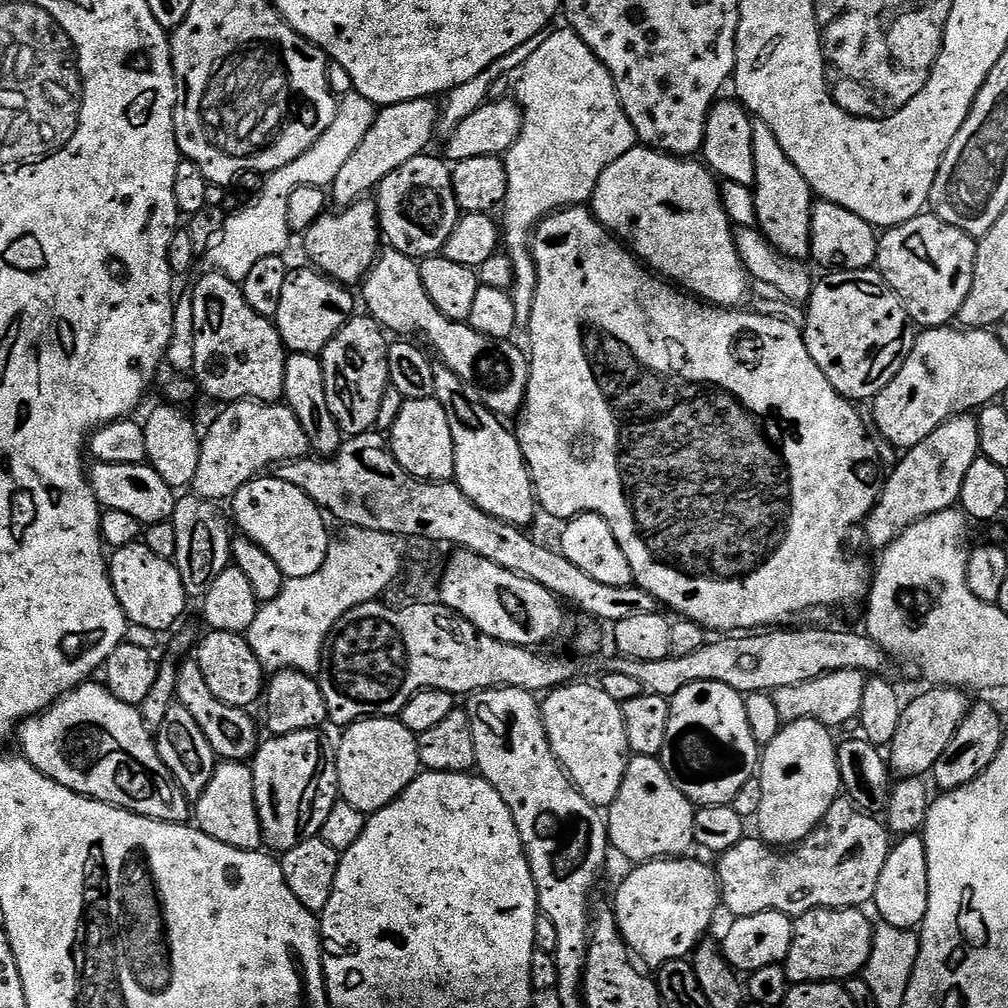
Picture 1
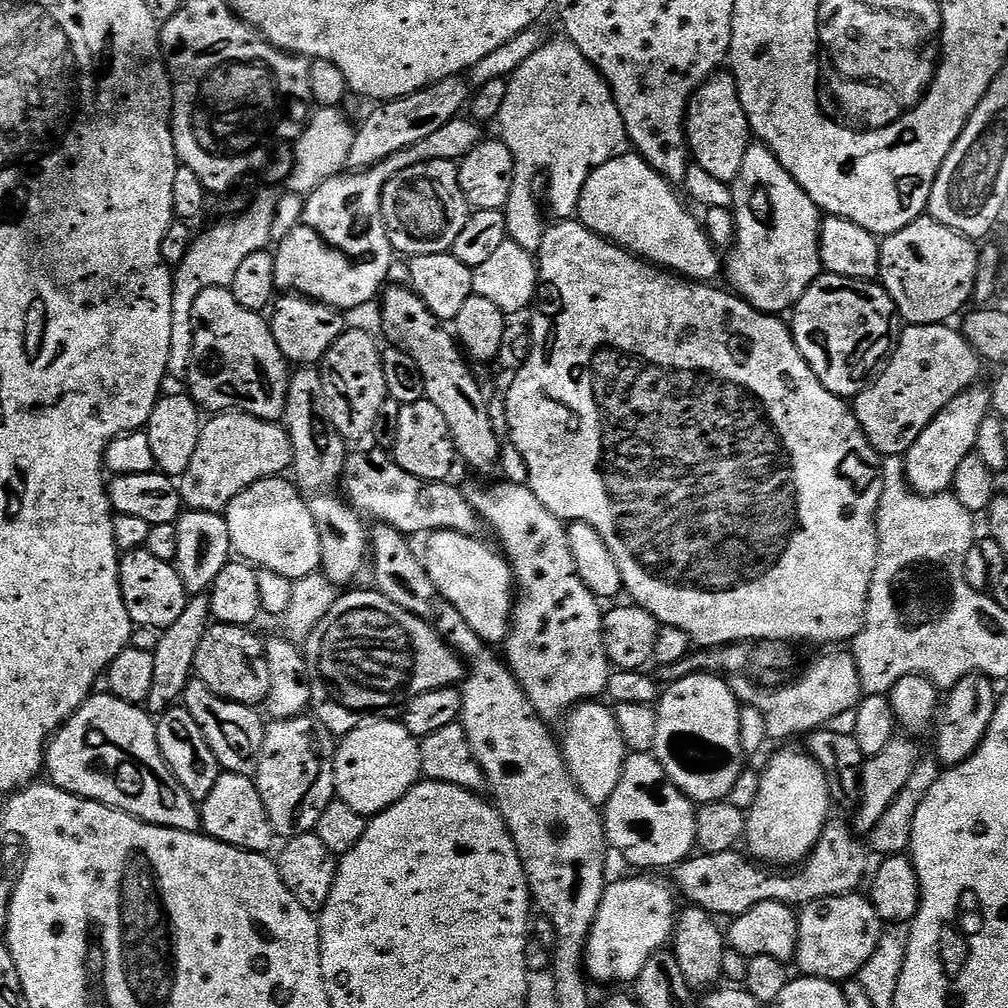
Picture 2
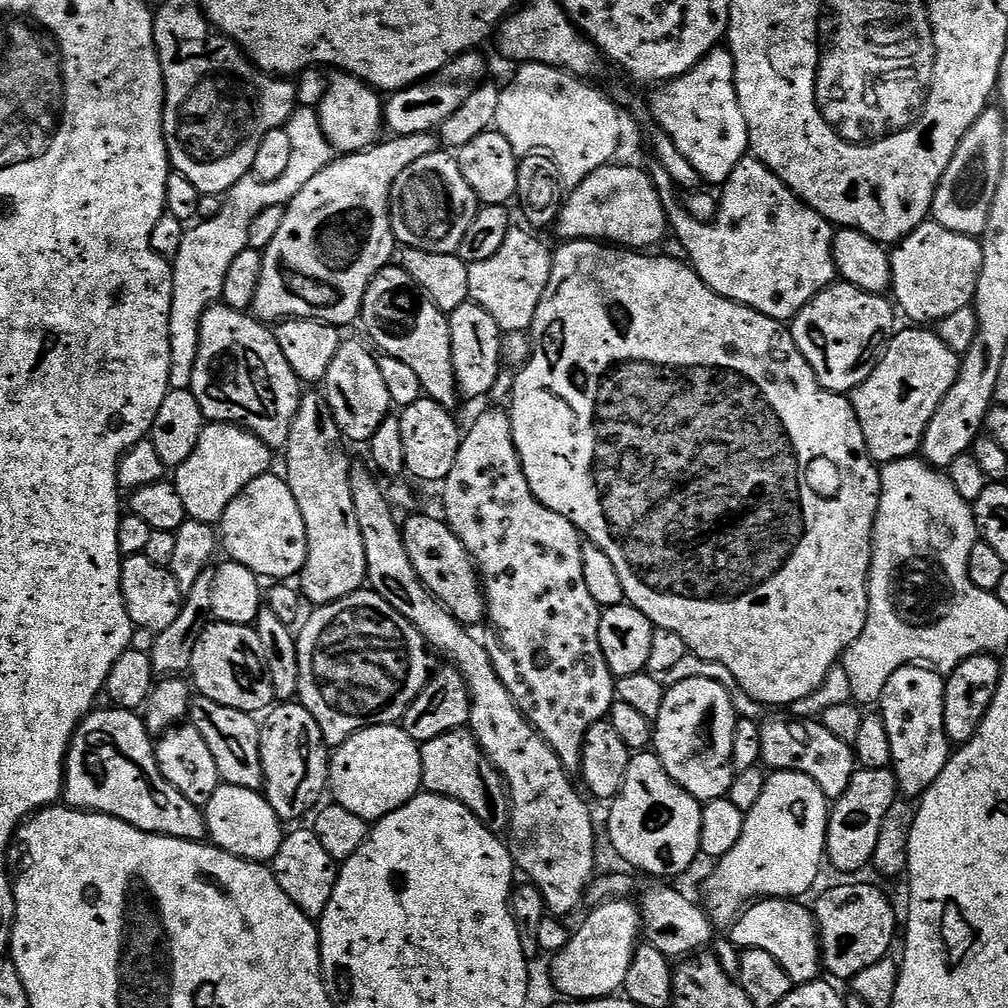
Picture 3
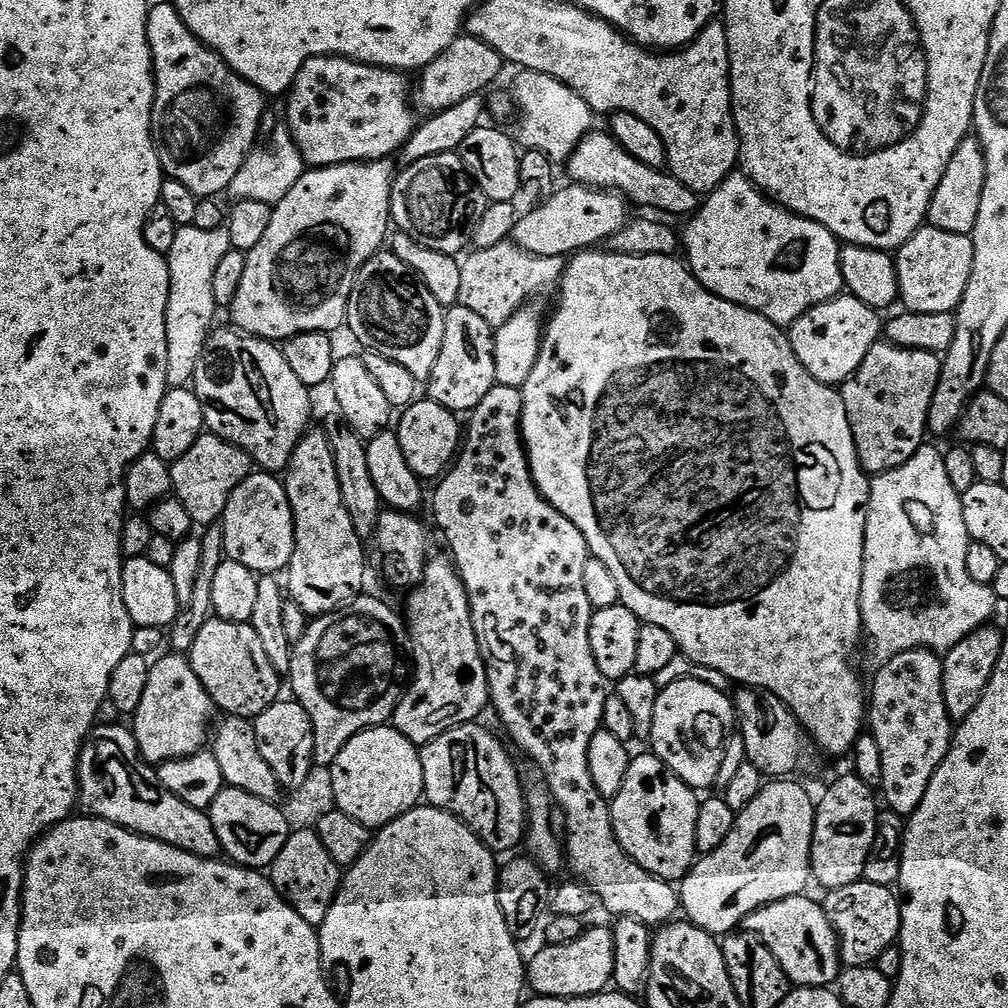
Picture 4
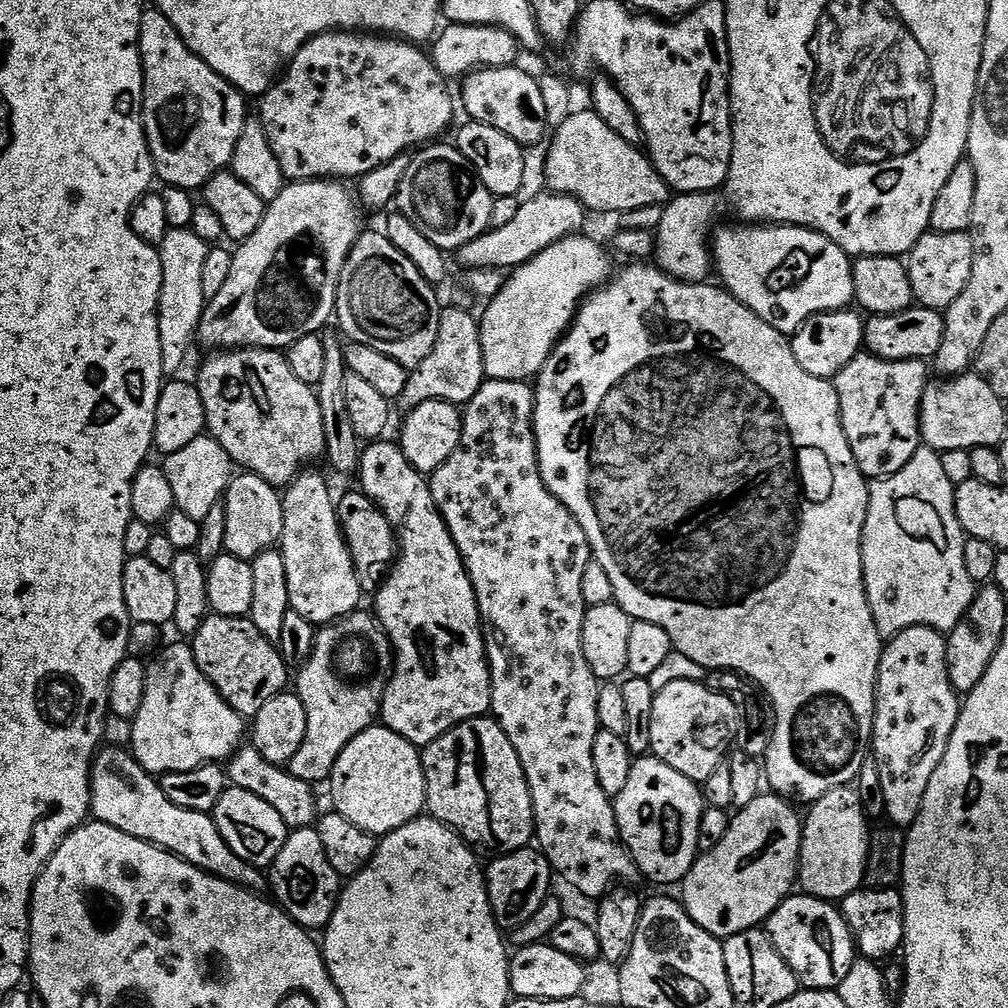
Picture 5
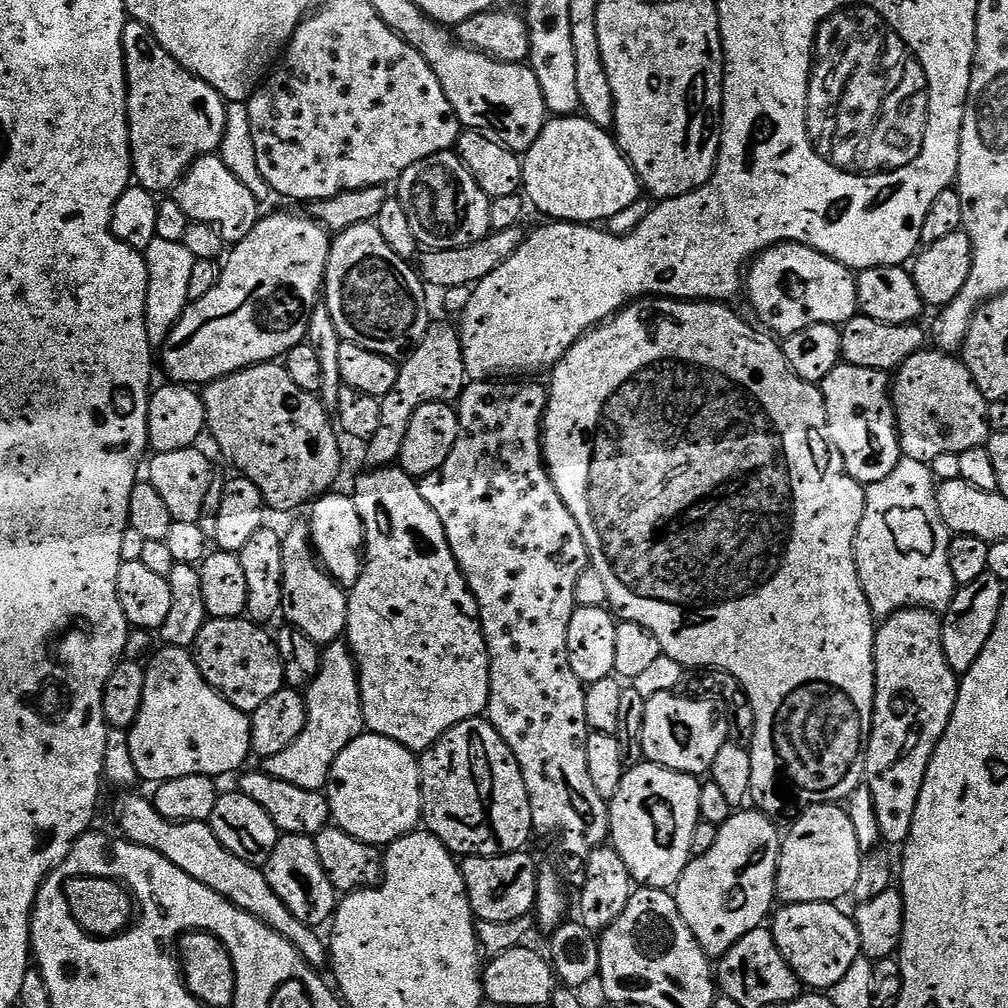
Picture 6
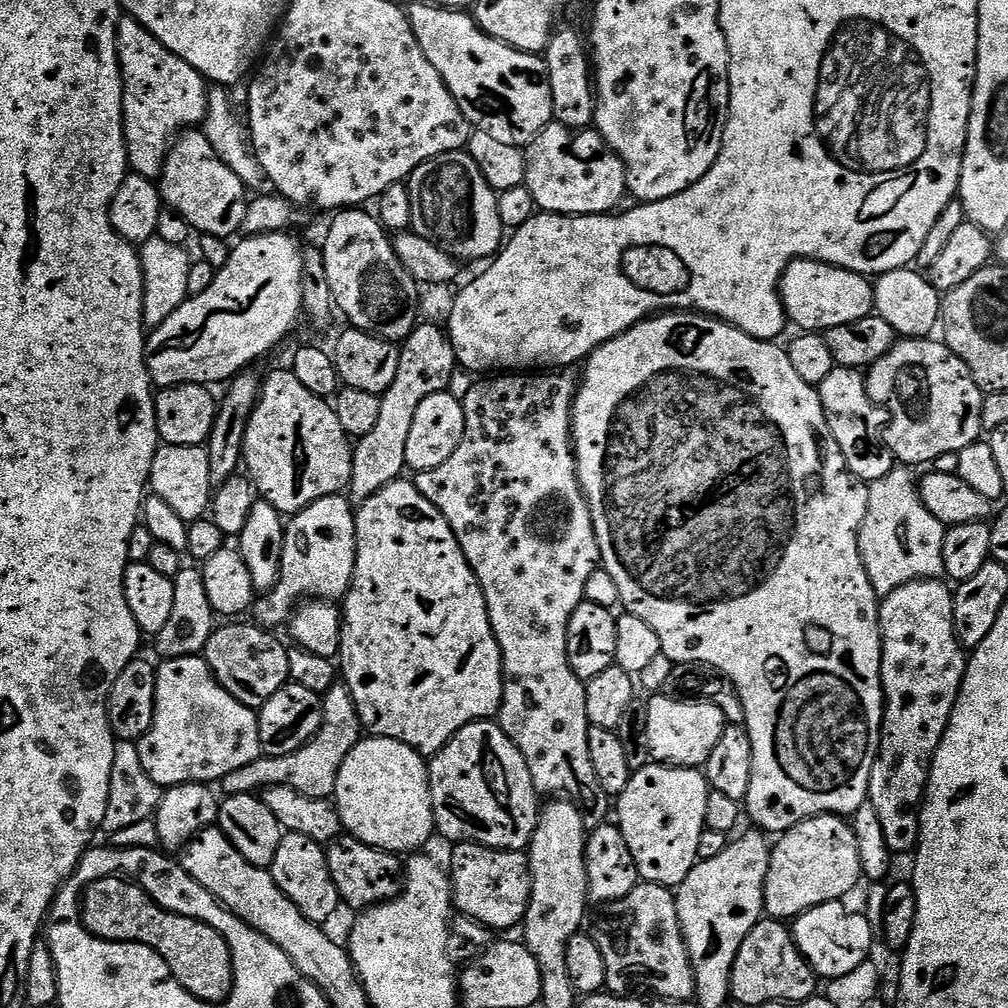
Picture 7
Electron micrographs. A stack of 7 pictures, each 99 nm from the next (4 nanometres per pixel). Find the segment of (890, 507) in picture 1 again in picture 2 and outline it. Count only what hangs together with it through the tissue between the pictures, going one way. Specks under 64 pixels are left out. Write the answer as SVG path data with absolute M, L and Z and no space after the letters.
M973 386L958 394L922 430L918 442L910 446L903 461L904 475L912 491L922 496L943 496L953 487L958 466L974 452L978 442L978 426L993 411L992 393L987 387Z

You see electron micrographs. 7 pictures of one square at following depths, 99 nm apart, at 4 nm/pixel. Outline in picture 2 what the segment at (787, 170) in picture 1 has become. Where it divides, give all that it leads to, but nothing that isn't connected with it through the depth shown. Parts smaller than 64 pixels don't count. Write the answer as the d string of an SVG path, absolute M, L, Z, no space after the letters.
M749 143L742 170L738 172L736 179L731 181L731 186L731 210L735 213L736 241L725 257L724 276L725 278L727 276L731 284L729 287L752 308L768 315L787 313L796 306L802 294L822 274L820 250L822 213L766 144Z

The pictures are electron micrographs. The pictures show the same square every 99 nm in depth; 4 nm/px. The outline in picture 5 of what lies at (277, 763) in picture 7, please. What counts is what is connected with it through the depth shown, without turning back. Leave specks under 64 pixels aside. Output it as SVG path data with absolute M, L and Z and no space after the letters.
M357 610L317 631L314 650L299 669L294 691L306 706L306 738L286 765L294 778L313 786L331 781L334 762L348 743L377 723L380 703L394 667L388 635L371 611Z

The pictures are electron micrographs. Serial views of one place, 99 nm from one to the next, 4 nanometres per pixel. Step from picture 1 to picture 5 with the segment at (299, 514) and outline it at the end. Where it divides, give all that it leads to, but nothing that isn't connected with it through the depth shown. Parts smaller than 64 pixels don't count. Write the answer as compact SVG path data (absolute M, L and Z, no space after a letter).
M236 474L222 503L226 514L224 552L227 555L251 562L258 554L273 551L279 545L284 529L284 501L277 485L251 474Z

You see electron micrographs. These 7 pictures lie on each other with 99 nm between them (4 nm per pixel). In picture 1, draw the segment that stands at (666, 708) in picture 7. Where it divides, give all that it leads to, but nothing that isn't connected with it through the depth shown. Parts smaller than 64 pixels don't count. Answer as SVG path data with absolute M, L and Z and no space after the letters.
M690 682L690 686L682 686L678 694L670 697L670 726L666 726L666 746L662 746L658 759L674 786L678 786L693 805L731 805L738 790L757 775L761 755L761 745L756 743L754 734L750 734L741 693L722 686L722 682Z

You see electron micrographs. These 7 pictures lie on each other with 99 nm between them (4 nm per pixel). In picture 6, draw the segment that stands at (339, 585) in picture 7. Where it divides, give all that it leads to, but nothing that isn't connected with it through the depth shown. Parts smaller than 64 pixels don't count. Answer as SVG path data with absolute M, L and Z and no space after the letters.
M329 491L311 505L310 543L320 563L340 582L341 588L351 590L364 569L364 526L355 499L336 491Z

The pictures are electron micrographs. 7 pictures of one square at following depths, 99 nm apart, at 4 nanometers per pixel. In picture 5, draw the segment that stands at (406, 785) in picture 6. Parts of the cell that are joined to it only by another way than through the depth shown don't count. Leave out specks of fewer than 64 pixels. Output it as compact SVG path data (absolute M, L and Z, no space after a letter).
M370 727L342 750L338 762L334 762L330 787L331 807L346 818L346 822L377 838L389 836L425 811L426 786L421 749L394 734L394 730Z

